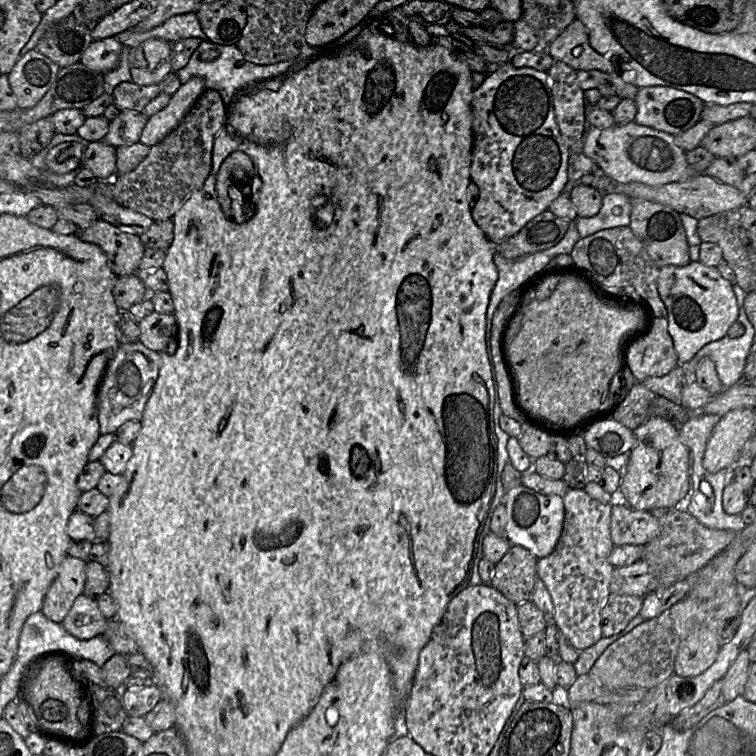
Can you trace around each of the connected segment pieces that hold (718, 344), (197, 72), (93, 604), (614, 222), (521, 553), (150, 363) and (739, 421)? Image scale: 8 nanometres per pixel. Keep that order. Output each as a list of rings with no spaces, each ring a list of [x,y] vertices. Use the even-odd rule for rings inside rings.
[[[733,285],[733,290],[739,307],[737,321],[744,325],[745,333],[739,338],[730,338],[726,335],[710,342],[704,345],[690,361],[681,365],[685,374],[689,376],[689,382],[695,381],[695,371],[703,357],[708,357],[715,363],[718,377],[724,388],[730,388],[744,377],[755,330],[744,309],[747,293],[739,285]]]
[[[204,40],[193,52],[188,64],[176,73],[181,84],[186,83],[194,76],[202,77],[205,82],[205,89],[218,91],[227,108],[232,99],[234,99],[234,95],[236,101],[242,93],[249,90],[249,85],[283,75],[291,67],[293,62],[287,60],[272,65],[257,65],[245,60],[236,45],[220,45],[209,40]],[[207,49],[217,50],[220,53],[219,57],[214,61],[202,61],[200,55]]]
[[[82,593],[74,600],[61,625],[76,638],[90,639],[103,634],[107,621],[97,602]]]
[[[602,194],[602,207],[598,214],[590,218],[578,217],[575,219],[580,238],[585,238],[598,231],[628,226],[630,224],[630,198],[622,194]]]
[[[511,545],[503,558],[495,564],[490,585],[514,604],[531,600],[535,582],[538,578],[537,561],[528,549],[521,545]]]
[[[140,341],[120,344],[107,366],[98,391],[98,422],[101,434],[115,433],[126,421],[141,421],[145,405],[158,378],[161,356]]]
[[[735,409],[721,417],[707,442],[703,467],[709,473],[732,469],[738,464],[741,450],[754,434],[753,409]]]

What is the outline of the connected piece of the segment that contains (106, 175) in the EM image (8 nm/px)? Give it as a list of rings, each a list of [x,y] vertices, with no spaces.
[[[104,141],[90,142],[84,150],[83,166],[90,169],[99,180],[112,180],[116,175],[116,148]]]

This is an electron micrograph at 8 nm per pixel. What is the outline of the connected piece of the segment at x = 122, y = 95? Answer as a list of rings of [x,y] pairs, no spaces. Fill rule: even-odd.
[[[122,82],[111,90],[113,103],[120,111],[141,112],[146,105],[161,93],[159,84],[138,85]]]

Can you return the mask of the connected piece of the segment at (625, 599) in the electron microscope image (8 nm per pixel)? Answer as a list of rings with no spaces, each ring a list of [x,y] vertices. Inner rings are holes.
[[[610,593],[601,611],[602,637],[620,633],[640,613],[643,598]]]

